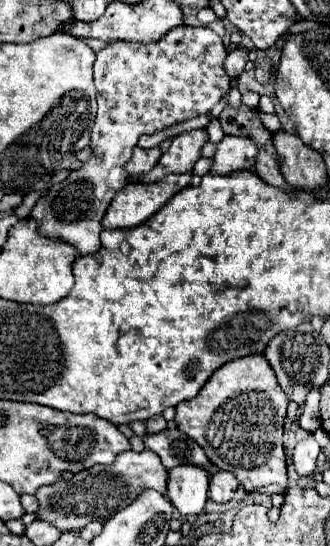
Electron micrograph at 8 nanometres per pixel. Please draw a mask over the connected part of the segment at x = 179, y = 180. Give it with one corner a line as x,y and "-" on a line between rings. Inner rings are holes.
191,172
167,176
159,182
129,182
103,216
103,228
133,228
151,218
173,194
191,184

